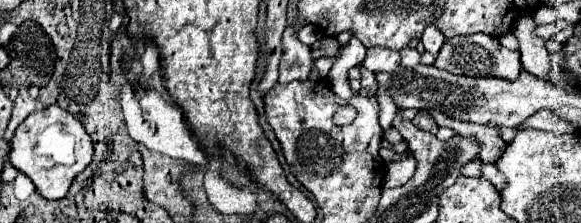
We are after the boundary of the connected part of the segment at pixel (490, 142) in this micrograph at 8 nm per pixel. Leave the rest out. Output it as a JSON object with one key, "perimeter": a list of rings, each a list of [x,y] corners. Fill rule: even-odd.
{"perimeter":[[[430,110],[430,116],[434,118],[434,122],[438,126],[448,126],[452,128],[456,134],[466,134],[466,136],[476,136],[480,138],[482,142],[482,148],[480,148],[480,160],[482,162],[490,162],[490,164],[496,164],[498,156],[502,156],[504,148],[506,148],[506,142],[500,140],[500,134],[492,128],[486,128],[486,126],[478,126],[478,124],[470,124],[470,122],[460,122],[460,120],[454,120],[454,118],[448,118],[444,116],[442,112],[437,110]]]}

